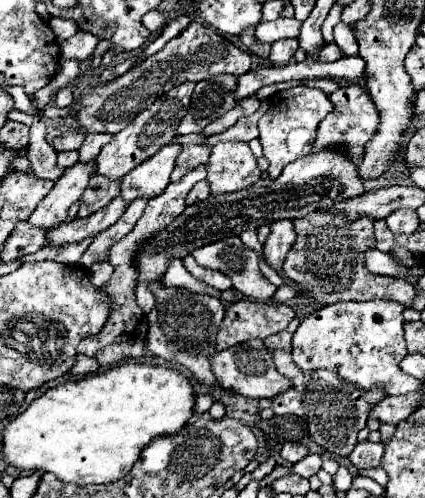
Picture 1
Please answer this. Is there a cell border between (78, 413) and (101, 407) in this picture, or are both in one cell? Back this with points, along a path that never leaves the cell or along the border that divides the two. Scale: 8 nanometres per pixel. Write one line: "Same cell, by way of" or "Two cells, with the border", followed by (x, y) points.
Same cell, by way of (93, 415)

